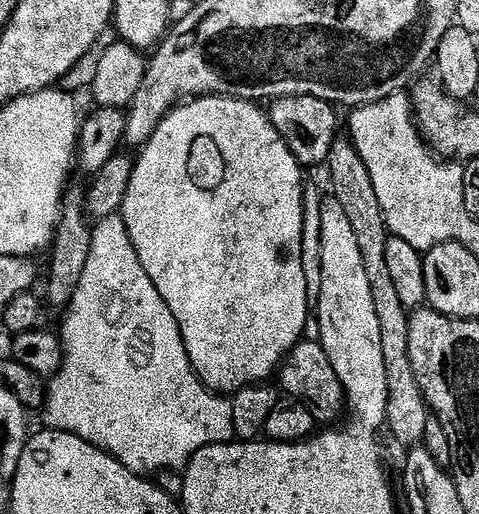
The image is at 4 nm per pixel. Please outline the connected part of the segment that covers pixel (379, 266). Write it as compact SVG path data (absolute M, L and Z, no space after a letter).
M336 140L333 144L331 151L327 156L325 163L325 170L331 173L331 186L333 189L333 197L339 201L341 208L345 208L345 216L349 216L349 224L353 227L353 233L357 236L357 248L361 248L361 260L365 264L365 276L369 276L369 288L373 294L373 304L375 305L375 312L377 314L377 320L379 321L379 327L381 328L381 352L385 356L385 376L387 377L387 425L386 429L388 431L392 430L395 433L395 438L399 442L404 442L404 447L411 448L416 444L422 443L423 437L425 436L425 424L429 417L429 407L426 400L423 398L423 393L421 388L417 384L417 378L413 372L413 364L409 360L407 353L409 352L409 310L406 306L403 306L400 296L397 296L397 289L395 289L392 277L389 276L388 265L385 264L385 244L389 231L387 229L387 221L383 218L383 209L381 204L377 200L377 192L373 188L373 180L369 176L369 168L365 168L365 160L361 160L361 156L357 152L357 148L349 140Z

